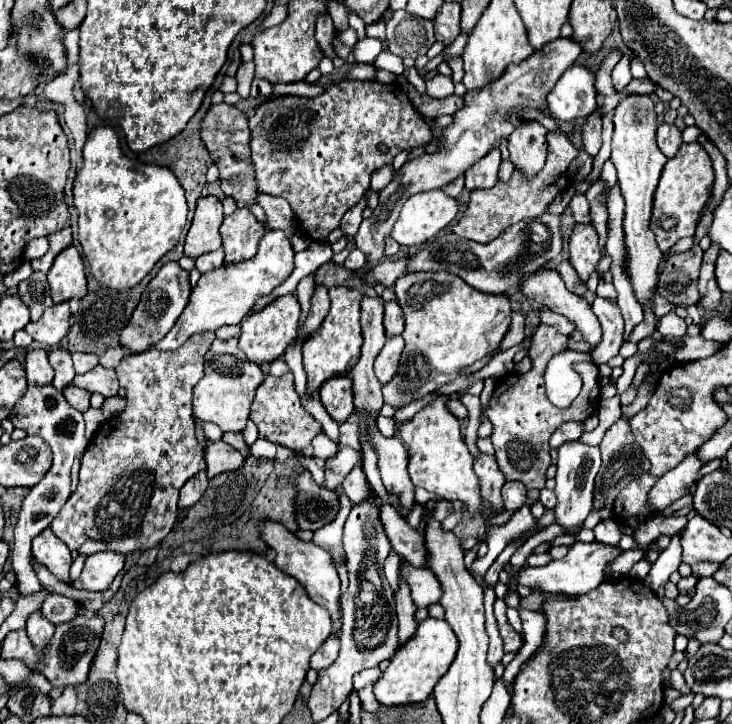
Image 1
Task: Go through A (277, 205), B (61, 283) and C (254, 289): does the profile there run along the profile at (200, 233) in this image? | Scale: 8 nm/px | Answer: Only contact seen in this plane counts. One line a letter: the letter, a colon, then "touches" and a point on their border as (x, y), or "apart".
A: apart
B: apart
C: apart

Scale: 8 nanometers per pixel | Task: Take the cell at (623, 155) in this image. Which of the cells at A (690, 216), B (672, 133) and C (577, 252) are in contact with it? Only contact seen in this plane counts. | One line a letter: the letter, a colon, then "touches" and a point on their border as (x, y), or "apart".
A: touches (652, 208)
B: touches (657, 144)
C: apart

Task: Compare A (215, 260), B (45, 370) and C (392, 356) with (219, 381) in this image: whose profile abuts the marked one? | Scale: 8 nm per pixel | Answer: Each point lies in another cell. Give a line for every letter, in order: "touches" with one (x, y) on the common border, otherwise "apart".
A: apart
B: apart
C: apart

